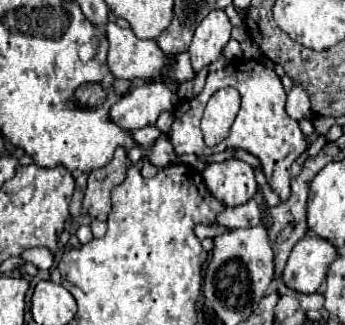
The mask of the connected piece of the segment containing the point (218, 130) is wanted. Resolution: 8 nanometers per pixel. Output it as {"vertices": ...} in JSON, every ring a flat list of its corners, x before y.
{"vertices":[[222,88,208,100,200,123,207,146,213,147,228,136,238,110,240,110,240,94,234,88]]}

